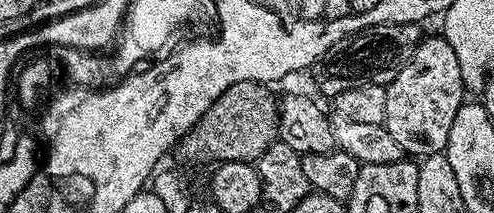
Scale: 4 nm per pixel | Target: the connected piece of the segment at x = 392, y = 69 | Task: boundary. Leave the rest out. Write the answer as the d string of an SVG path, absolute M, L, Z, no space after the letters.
M376 24L370 28L364 28L353 33L352 36L344 36L339 42L335 42L326 50L320 61L321 73L317 76L317 84L326 98L332 98L339 91L337 80L349 82L356 77L358 81L366 84L388 85L411 62L415 50L422 42L422 25L415 24Z

